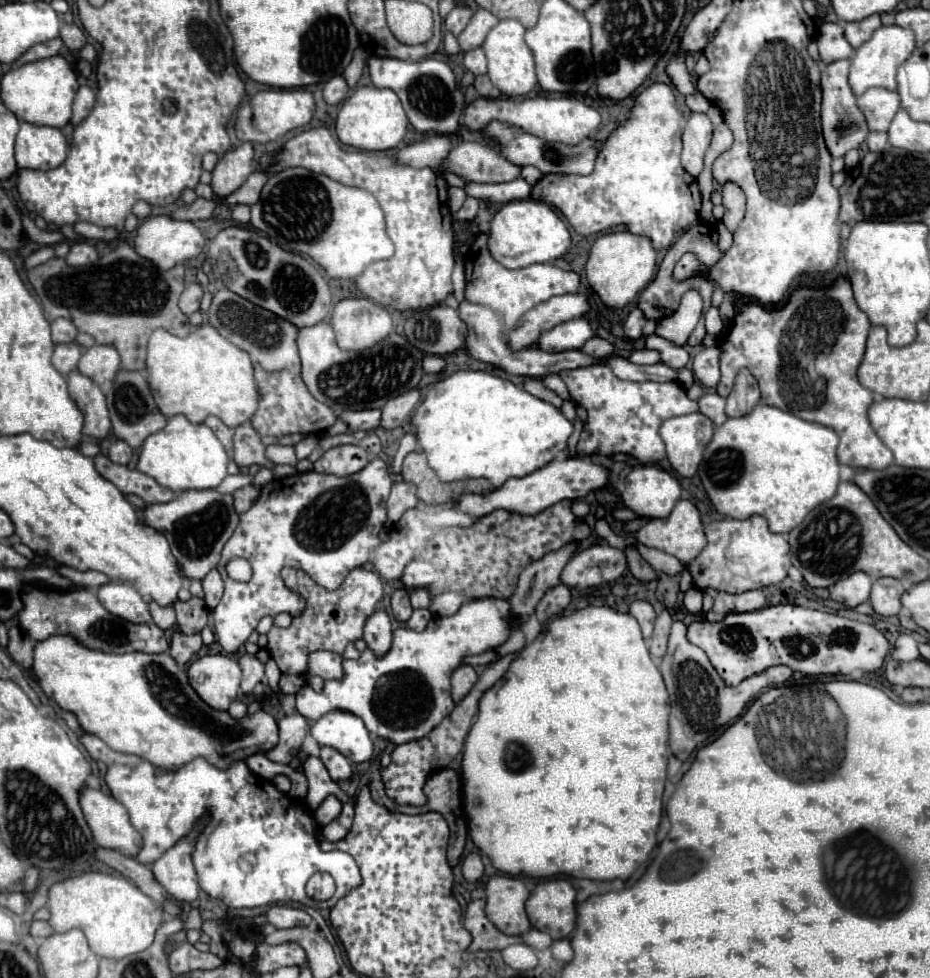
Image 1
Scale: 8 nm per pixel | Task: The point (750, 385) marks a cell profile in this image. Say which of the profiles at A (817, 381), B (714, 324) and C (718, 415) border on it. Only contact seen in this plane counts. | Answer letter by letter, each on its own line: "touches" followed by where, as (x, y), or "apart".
A: touches (752, 375)
B: apart
C: touches (724, 409)

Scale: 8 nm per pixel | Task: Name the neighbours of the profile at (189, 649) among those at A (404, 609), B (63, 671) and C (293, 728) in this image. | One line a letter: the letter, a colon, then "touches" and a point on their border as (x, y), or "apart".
A: apart
B: touches (175, 661)
C: apart

